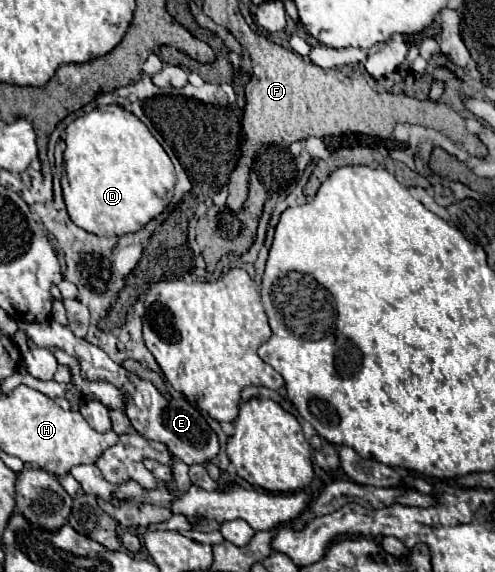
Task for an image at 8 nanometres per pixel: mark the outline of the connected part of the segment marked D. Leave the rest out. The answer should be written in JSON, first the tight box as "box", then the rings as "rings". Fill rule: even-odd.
{"box":[62,104,176,236],"rings":[[[112,104],[97,107],[96,110],[70,122],[66,128],[64,164],[68,188],[62,188],[62,194],[68,214],[76,226],[96,236],[124,236],[130,232],[138,232],[152,218],[156,218],[172,200],[176,174],[170,156],[150,134],[150,130],[122,106]]]}

